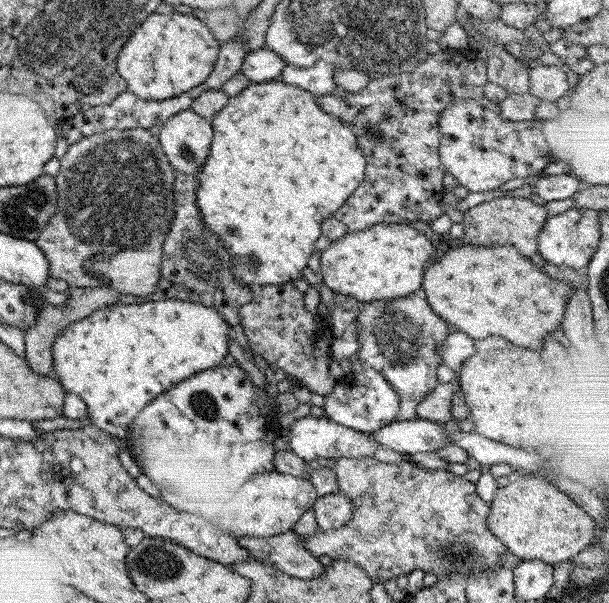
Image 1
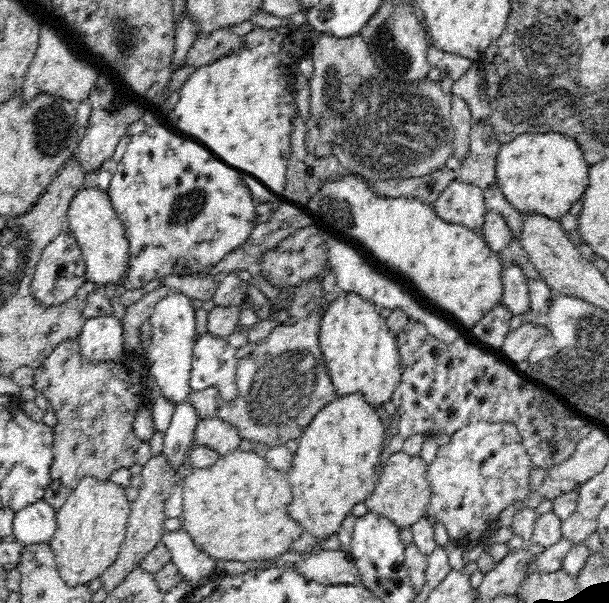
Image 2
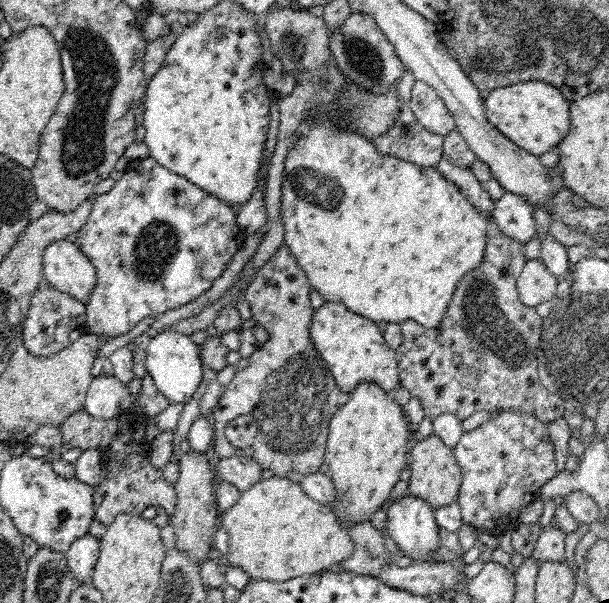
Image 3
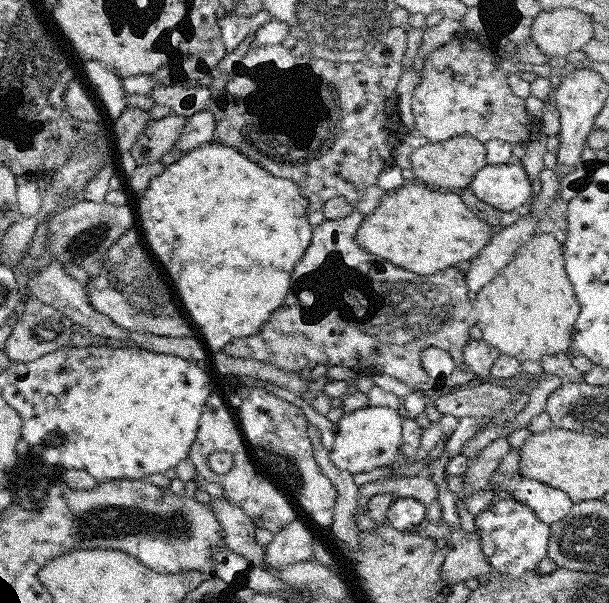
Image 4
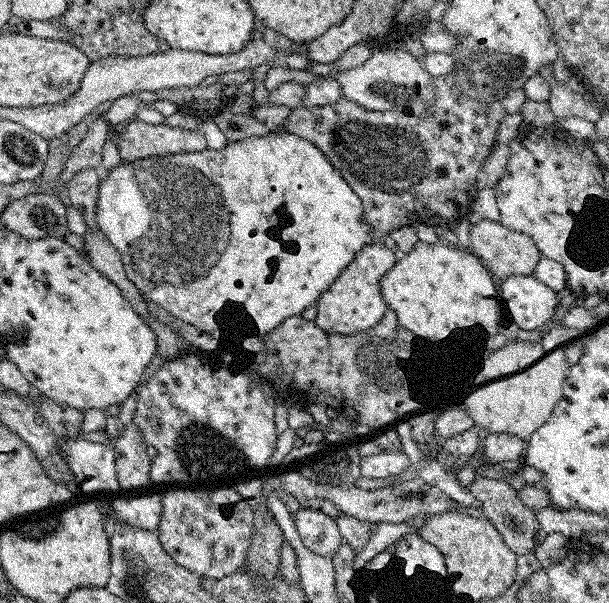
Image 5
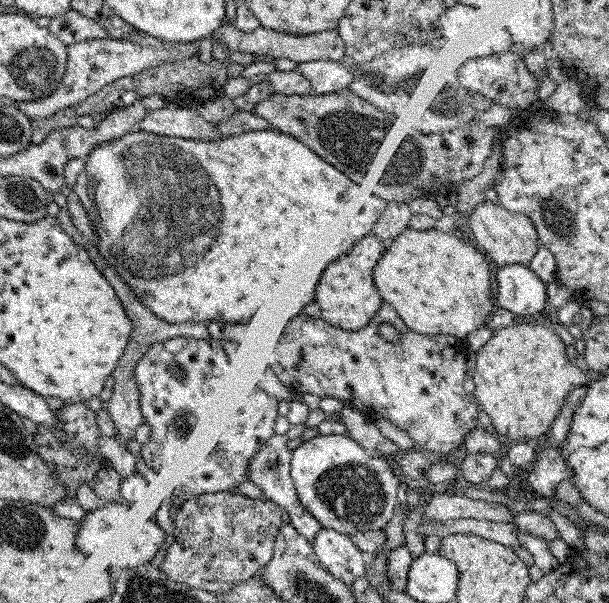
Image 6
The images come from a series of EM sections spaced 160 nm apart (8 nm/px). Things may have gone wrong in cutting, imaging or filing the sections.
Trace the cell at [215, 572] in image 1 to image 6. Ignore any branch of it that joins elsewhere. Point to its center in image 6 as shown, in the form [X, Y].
[29, 554]

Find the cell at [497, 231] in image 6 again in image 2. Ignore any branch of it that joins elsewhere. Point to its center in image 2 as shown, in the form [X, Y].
[402, 492]

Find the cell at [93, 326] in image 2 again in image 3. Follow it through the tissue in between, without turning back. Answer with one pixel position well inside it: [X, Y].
[107, 397]

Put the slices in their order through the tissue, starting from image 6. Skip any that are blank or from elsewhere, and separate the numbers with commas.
6, 5, 4, 3, 2, 1

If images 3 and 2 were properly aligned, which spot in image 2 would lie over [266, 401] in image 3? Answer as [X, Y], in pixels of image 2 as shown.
[257, 381]

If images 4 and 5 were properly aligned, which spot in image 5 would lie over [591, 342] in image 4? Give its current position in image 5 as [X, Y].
[543, 457]

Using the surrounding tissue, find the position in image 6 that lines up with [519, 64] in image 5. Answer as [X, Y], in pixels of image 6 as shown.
[530, 68]

